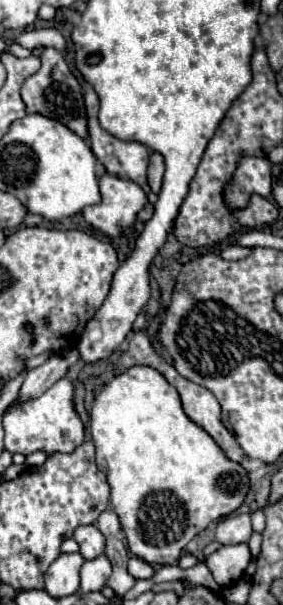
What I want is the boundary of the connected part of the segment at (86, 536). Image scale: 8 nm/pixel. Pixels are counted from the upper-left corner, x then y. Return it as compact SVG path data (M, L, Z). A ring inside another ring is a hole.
M83 525L75 529L73 539L79 543L79 553L85 559L95 559L105 551L105 537L95 525Z

